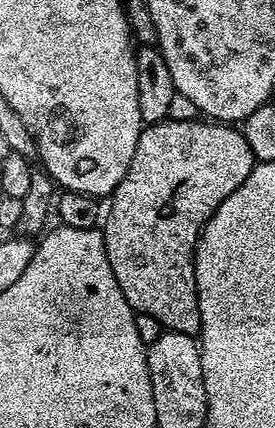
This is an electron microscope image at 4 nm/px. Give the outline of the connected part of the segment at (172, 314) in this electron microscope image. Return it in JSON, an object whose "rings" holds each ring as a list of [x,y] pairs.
{"rings":[[[165,119],[156,124],[145,124],[140,130],[138,147],[134,151],[134,159],[130,159],[130,167],[118,183],[110,198],[110,204],[107,206],[106,216],[102,221],[102,232],[104,242],[106,243],[106,259],[110,259],[110,268],[114,270],[114,279],[118,279],[118,287],[122,287],[122,295],[126,295],[126,303],[136,313],[145,313],[154,315],[158,323],[165,330],[182,332],[184,335],[196,337],[200,332],[200,312],[198,311],[198,295],[196,294],[196,245],[200,241],[200,232],[204,229],[204,224],[218,211],[222,199],[226,195],[234,195],[242,183],[250,175],[252,166],[257,164],[255,155],[250,151],[250,143],[246,143],[243,132],[239,128],[233,127],[228,123],[217,123],[211,119],[197,119],[195,121],[173,121]]]}

